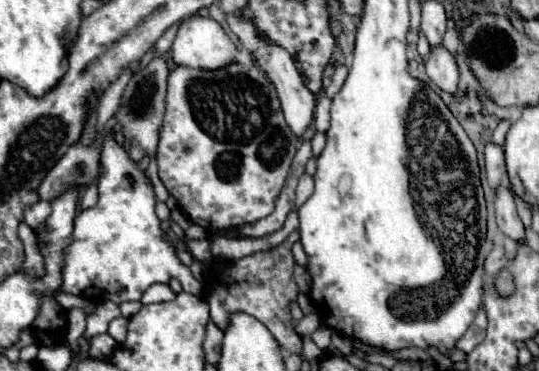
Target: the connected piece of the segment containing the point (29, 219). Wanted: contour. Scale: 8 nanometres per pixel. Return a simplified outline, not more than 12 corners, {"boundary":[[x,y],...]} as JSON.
{"boundary":[[41,200],[25,210],[25,222],[39,230],[51,214]]}

